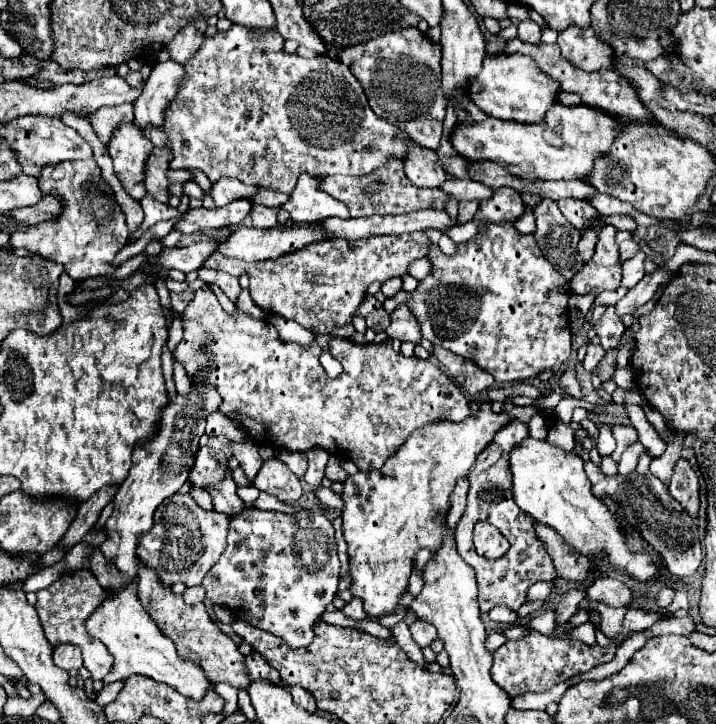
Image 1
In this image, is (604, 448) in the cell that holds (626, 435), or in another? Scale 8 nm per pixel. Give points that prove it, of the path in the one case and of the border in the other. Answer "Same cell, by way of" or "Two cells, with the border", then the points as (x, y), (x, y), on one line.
Two cells, with the border (611, 424), (612, 434), (616, 440), (616, 448), (611, 455)

